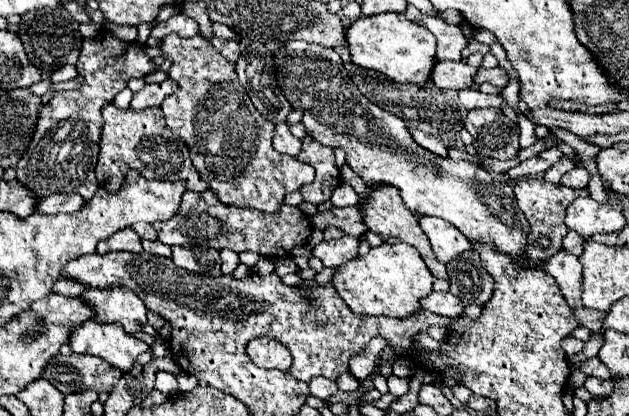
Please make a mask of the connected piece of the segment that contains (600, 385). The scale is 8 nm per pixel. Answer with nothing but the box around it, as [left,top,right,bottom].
[584,378,612,396]

